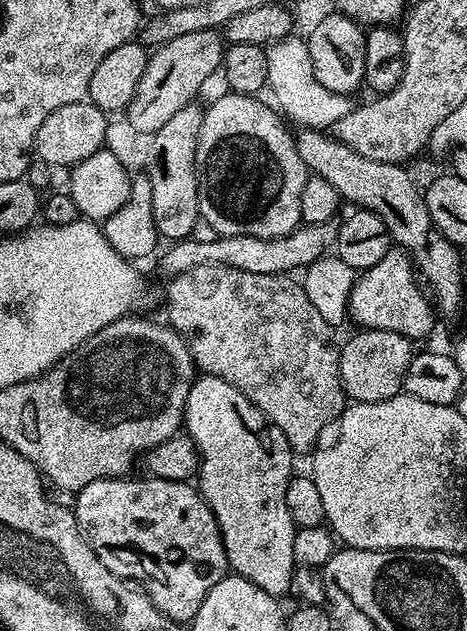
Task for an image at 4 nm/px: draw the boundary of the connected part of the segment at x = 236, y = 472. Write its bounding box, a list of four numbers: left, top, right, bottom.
[184,373,296,597]

